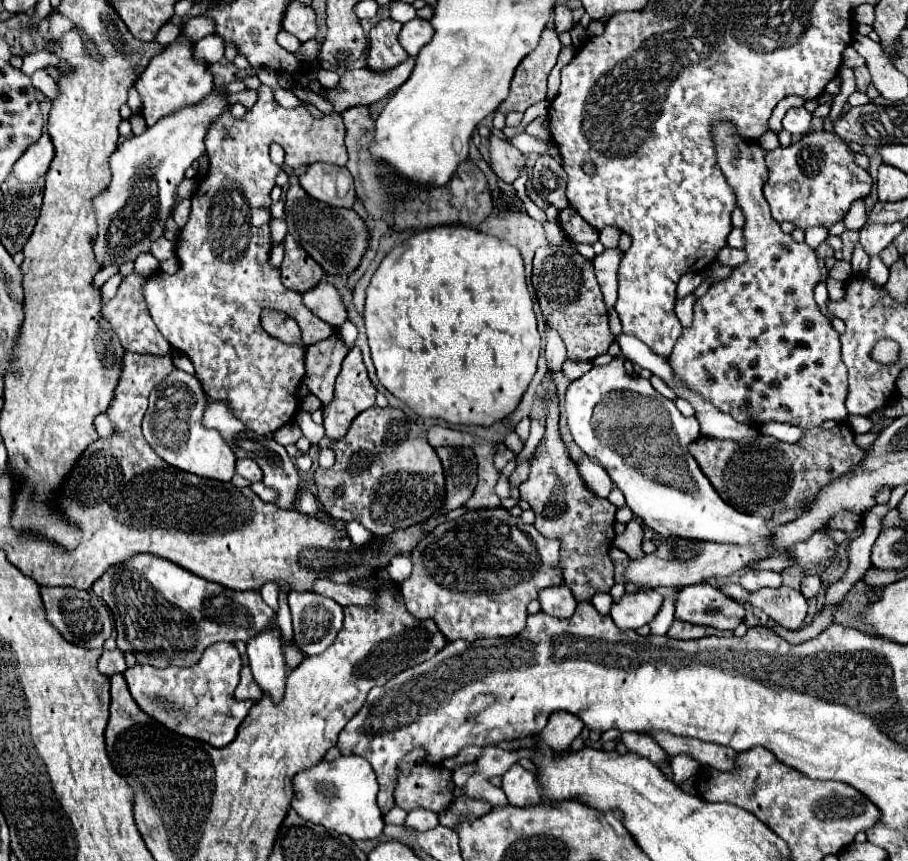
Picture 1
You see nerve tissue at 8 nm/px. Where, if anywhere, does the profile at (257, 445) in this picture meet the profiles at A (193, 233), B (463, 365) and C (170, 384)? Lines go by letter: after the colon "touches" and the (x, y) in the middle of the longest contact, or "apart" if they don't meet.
A: touches (236, 416)
B: apart
C: touches (217, 430)

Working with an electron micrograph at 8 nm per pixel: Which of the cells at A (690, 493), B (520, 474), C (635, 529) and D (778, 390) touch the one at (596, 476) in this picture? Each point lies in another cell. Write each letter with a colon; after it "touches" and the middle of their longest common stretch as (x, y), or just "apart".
A: touches (601, 466)
B: apart
C: apart
D: apart

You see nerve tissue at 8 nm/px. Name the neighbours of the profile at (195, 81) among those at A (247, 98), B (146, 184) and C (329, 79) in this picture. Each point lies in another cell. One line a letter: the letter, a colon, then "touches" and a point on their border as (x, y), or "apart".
A: apart
B: touches (182, 108)
C: apart

